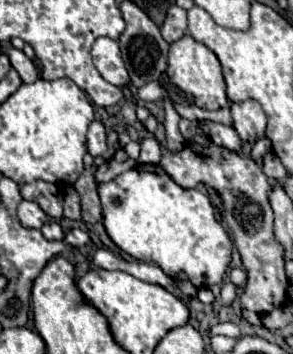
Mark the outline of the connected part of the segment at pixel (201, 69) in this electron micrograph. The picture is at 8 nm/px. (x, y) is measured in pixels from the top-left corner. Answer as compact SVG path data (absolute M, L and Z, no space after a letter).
M184 35L182 39L178 39L170 45L166 73L178 89L182 89L186 95L190 93L194 97L194 105L208 109L208 111L228 107L226 83L224 83L224 77L222 77L222 67L220 67L218 57L214 55L214 51L210 51L206 45L194 41L190 35Z

